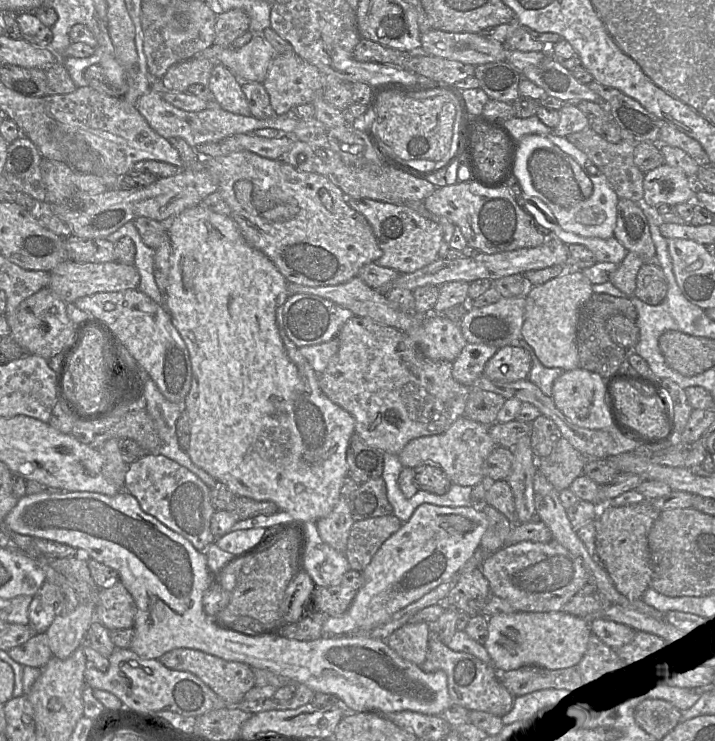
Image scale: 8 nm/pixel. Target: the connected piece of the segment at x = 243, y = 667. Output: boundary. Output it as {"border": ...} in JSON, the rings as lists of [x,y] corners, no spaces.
{"border":[[[176,648],[158,659],[164,666],[176,671],[190,672],[203,681],[228,706],[237,705],[244,695],[255,686],[252,668],[241,662],[226,661],[195,649]]]}

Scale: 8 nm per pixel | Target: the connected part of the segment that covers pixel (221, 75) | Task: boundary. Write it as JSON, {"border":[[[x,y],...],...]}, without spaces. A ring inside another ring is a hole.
{"border":[[[215,63],[207,86],[213,94],[213,101],[222,109],[243,116],[250,116],[250,109],[245,94],[242,91],[242,82],[221,63]]]}

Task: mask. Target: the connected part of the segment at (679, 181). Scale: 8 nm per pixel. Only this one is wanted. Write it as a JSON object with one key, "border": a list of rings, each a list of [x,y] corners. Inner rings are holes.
{"border":[[[663,163],[661,166],[644,174],[643,200],[650,207],[657,207],[662,203],[679,204],[692,202],[696,193],[696,187],[694,181],[688,178],[683,171]]]}

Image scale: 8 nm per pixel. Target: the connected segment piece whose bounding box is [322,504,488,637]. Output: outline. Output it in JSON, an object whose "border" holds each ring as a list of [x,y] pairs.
{"border":[[[478,505],[418,506],[410,519],[381,545],[361,572],[363,586],[348,610],[342,616],[326,619],[322,626],[322,637],[343,636],[355,629],[373,629],[387,622],[397,611],[449,581],[479,549],[487,527],[488,519]]]}

